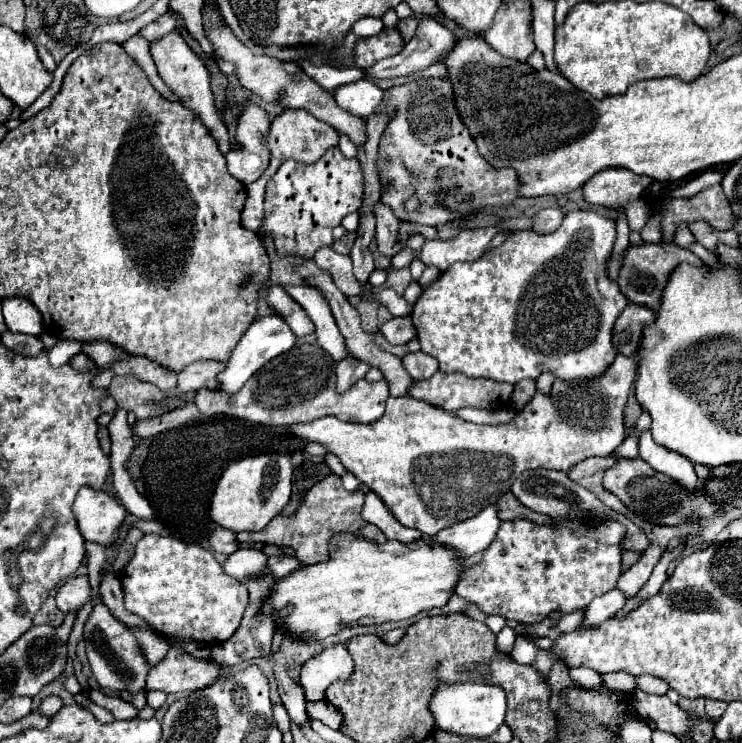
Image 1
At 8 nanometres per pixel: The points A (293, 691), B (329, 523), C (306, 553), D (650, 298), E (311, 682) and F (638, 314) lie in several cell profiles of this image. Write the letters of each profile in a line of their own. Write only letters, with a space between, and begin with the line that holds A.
A
B C
D
E
F

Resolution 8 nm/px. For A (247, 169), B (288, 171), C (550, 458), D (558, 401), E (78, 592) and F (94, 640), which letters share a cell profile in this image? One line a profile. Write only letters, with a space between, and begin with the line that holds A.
A
B
C D
E
F

